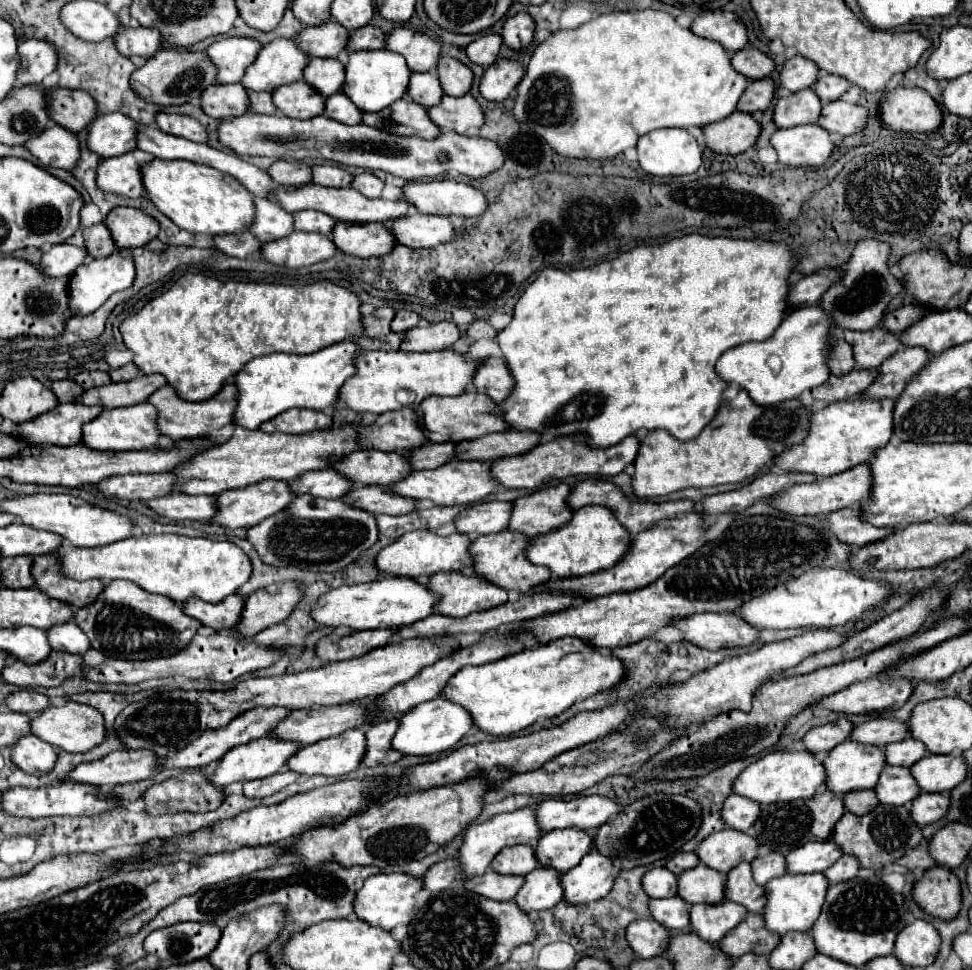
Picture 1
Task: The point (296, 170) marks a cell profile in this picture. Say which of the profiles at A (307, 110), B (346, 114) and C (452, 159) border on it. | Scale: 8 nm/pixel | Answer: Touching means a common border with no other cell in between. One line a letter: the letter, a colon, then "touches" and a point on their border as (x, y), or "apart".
A: apart
B: apart
C: touches (290, 160)

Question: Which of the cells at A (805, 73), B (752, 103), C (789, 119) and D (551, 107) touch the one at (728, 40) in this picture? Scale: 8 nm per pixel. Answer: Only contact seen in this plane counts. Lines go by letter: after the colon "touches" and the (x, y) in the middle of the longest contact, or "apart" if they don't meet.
A: apart
B: apart
C: apart
D: touches (710, 39)

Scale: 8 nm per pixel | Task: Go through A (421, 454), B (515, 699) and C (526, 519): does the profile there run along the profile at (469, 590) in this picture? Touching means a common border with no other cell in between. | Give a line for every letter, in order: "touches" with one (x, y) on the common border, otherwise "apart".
A: apart
B: apart
C: apart

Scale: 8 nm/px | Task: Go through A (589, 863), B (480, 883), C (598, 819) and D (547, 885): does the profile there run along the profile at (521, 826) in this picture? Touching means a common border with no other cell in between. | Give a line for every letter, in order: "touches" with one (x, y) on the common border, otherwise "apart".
A: apart
B: touches (473, 876)
C: touches (536, 821)
D: apart

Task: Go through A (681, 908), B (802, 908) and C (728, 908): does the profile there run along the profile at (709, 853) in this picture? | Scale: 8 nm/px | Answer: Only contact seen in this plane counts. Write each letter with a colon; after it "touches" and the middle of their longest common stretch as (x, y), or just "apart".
A: apart
B: apart
C: apart

